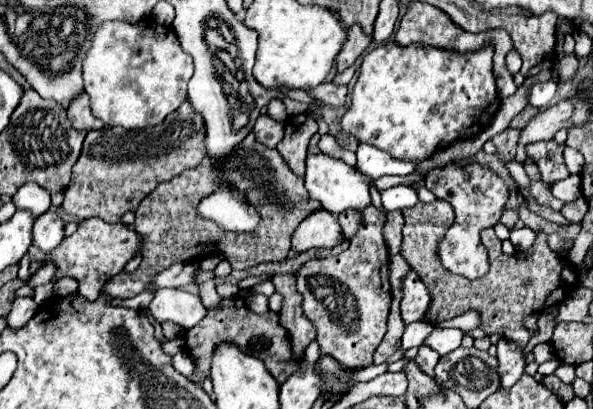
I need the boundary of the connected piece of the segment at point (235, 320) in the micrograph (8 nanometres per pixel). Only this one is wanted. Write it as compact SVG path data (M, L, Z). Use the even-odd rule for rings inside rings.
M237 296L227 298L227 300L219 302L215 308L207 310L205 318L197 326L193 326L189 332L183 334L183 340L185 340L185 352L193 358L193 364L195 364L195 372L191 376L191 380L195 384L201 384L205 378L209 378L211 356L221 342L231 342L241 352L247 352L249 356L263 360L267 370L273 374L273 378L279 384L283 384L293 372L299 370L299 360L295 360L291 356L289 336L287 336L287 330L279 324L279 314L275 314L271 310L267 314L255 314Z

